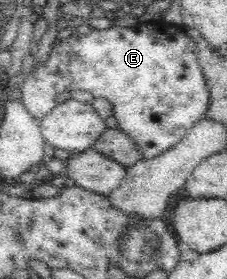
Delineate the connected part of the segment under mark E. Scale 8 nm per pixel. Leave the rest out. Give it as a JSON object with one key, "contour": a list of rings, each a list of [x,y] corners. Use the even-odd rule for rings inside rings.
{"contour":[[[159,19],[151,22],[137,23],[133,27],[121,27],[113,26],[109,29],[97,29],[93,28],[92,31],[88,34],[79,34],[73,33],[66,40],[58,40],[55,38],[55,41],[52,43],[51,51],[49,52],[49,57],[45,59],[43,65],[36,64],[34,68],[26,75],[26,78],[23,80],[20,85],[22,102],[24,103],[27,111],[33,115],[33,118],[43,119],[52,109],[55,107],[55,97],[63,91],[89,91],[93,97],[103,97],[107,101],[111,102],[113,108],[113,117],[117,121],[117,129],[123,133],[129,135],[131,139],[135,142],[135,146],[141,151],[141,156],[143,159],[140,161],[151,160],[153,157],[160,155],[165,151],[168,151],[171,147],[174,147],[176,143],[179,143],[182,138],[184,138],[188,133],[191,127],[195,125],[199,120],[201,120],[209,107],[210,102],[210,93],[208,87],[206,86],[205,76],[203,75],[200,63],[198,62],[196,56],[196,43],[193,41],[193,38],[190,38],[185,34],[184,28],[179,27],[175,24],[170,24],[169,22],[162,22]]]}

